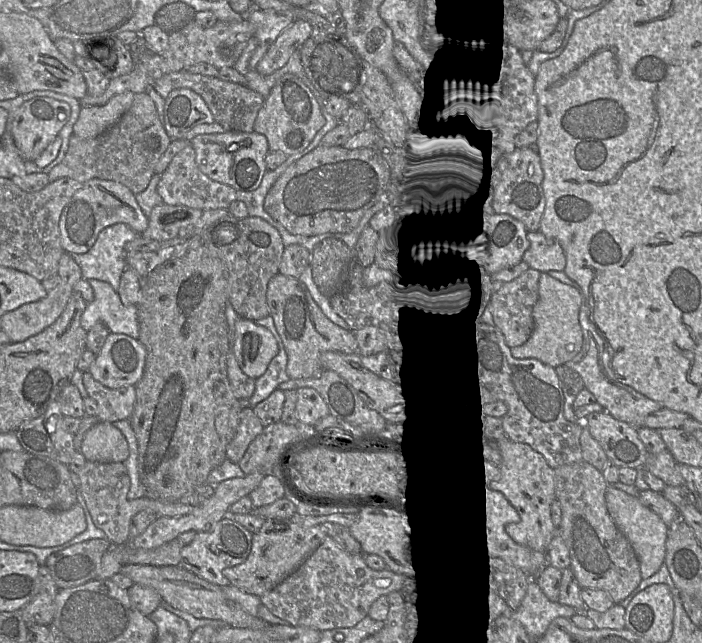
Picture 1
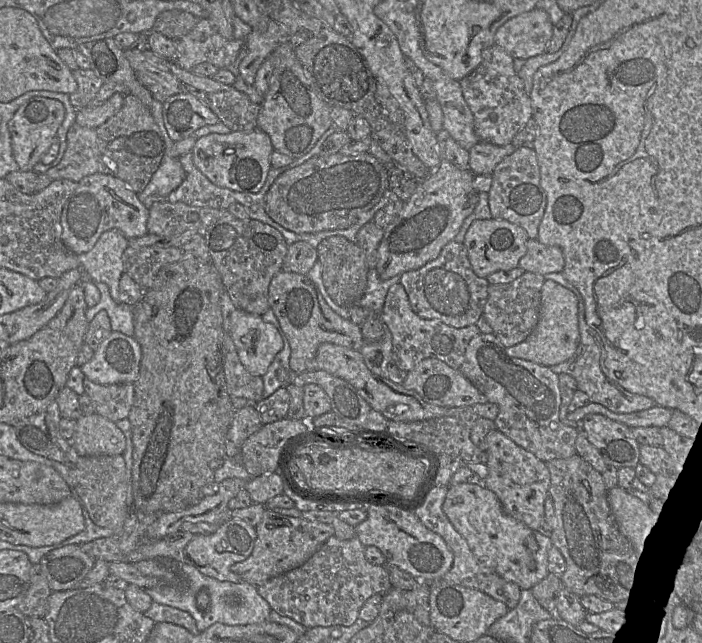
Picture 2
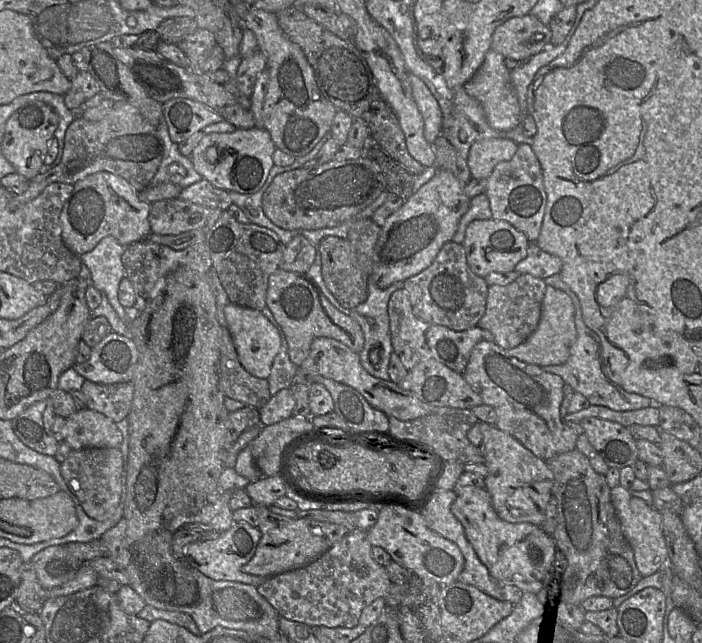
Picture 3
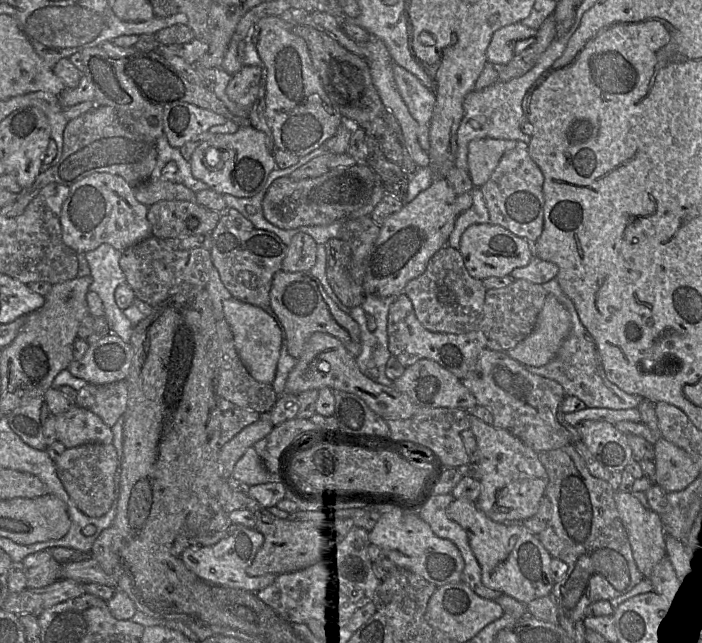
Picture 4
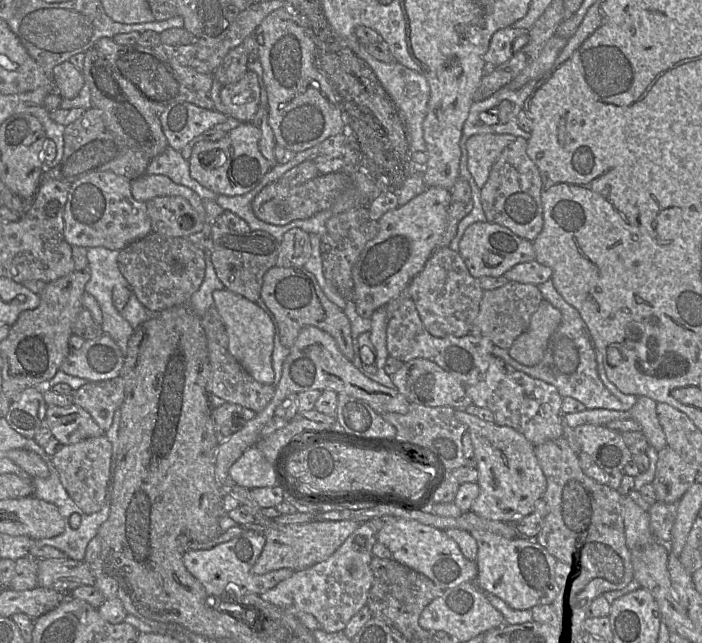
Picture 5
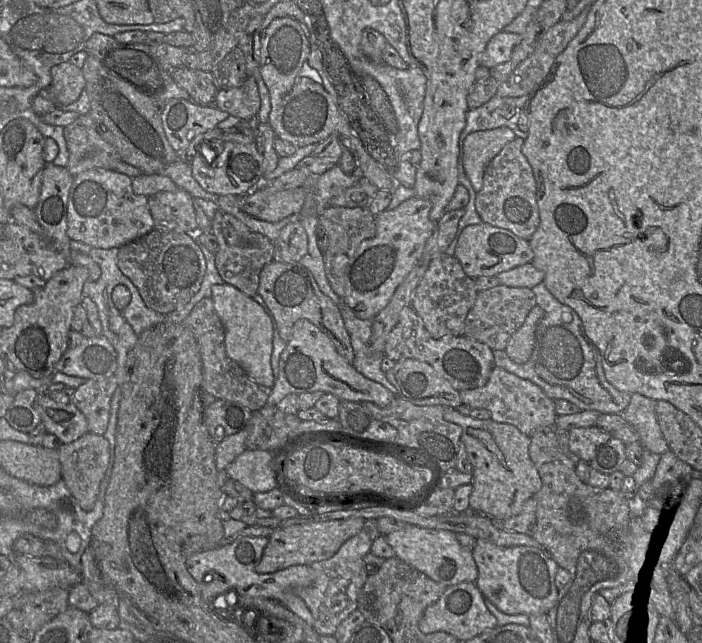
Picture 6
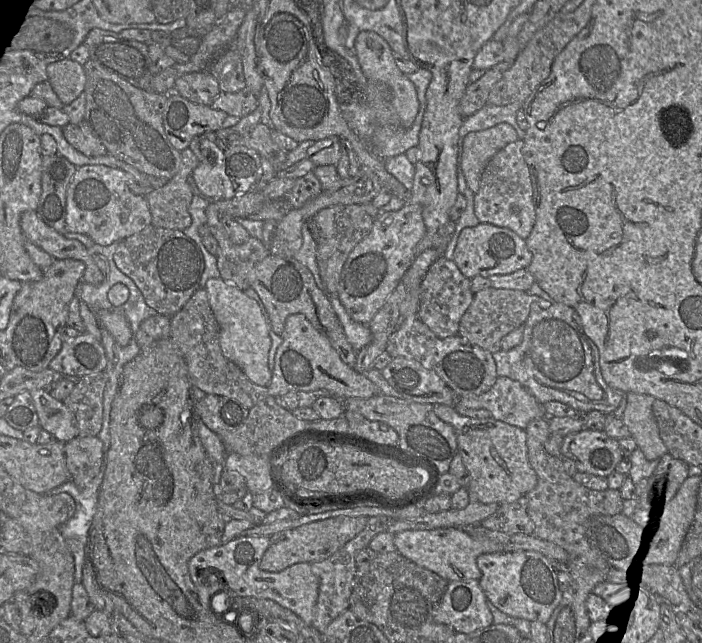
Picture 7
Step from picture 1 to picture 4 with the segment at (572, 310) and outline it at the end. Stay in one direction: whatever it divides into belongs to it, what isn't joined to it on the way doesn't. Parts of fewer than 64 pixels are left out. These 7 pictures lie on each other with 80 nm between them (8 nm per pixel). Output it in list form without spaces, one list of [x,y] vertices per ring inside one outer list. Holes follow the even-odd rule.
[[[547,294],[531,333],[507,354],[524,366],[543,366],[557,354],[571,329],[571,316],[552,294]]]

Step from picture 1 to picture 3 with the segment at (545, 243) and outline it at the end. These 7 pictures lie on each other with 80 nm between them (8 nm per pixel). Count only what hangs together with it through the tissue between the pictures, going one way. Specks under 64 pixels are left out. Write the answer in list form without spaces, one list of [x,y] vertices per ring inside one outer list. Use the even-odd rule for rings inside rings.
[[[529,241],[527,256],[515,266],[514,270],[521,274],[531,274],[545,279],[560,273],[562,260],[553,254],[543,251],[536,242]]]

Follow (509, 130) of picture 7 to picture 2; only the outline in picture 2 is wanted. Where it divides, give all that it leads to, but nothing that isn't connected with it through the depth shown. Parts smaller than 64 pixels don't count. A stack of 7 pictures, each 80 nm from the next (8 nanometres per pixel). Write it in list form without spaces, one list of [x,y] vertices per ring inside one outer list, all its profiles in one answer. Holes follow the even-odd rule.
[[[478,142],[469,152],[469,170],[476,175],[492,174],[497,164],[516,148],[512,143],[498,146],[488,142]]]

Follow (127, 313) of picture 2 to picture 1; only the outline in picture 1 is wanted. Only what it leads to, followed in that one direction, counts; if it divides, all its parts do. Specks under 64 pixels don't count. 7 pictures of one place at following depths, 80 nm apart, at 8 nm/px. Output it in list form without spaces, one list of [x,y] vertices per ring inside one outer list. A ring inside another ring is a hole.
[[[96,279],[87,280],[94,292],[94,299],[88,303],[84,312],[81,315],[81,327],[88,331],[97,322],[102,322],[111,333],[122,333],[132,338],[138,339],[139,336],[139,323],[137,306],[124,305],[118,293],[107,283]]]

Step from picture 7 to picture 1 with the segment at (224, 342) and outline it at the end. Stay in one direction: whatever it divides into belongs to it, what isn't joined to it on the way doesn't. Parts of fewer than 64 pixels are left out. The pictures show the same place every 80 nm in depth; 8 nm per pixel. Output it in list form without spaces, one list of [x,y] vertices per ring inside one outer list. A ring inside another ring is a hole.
[[[239,317],[235,323],[232,351],[242,371],[257,379],[266,372],[279,347],[271,331],[252,320]]]

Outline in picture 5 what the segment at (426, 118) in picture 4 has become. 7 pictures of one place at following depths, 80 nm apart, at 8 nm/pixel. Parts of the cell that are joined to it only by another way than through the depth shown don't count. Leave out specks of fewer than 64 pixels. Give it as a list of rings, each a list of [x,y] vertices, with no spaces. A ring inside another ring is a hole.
[[[358,41],[359,50],[354,51],[374,72],[381,86],[393,102],[404,124],[409,152],[426,152],[426,144],[423,138],[422,123],[427,112],[427,103],[430,88],[427,80],[416,71],[413,71],[398,62],[386,63],[379,61],[368,54],[364,46]]]

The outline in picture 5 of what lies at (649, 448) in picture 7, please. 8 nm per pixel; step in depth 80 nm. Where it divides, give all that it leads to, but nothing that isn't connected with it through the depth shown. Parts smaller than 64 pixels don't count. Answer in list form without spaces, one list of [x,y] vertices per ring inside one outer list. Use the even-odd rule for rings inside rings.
[[[640,395],[628,410],[631,418],[639,423],[642,433],[650,444],[650,450],[653,451],[659,451],[667,446],[667,440],[658,419],[656,403],[652,398]]]

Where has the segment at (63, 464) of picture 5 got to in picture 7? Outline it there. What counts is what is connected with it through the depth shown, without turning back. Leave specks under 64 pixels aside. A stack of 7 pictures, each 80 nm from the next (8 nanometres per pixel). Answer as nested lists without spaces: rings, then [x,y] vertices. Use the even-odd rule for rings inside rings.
[[[77,436],[64,444],[70,480],[80,489],[89,486],[104,461],[103,442],[98,436]]]

